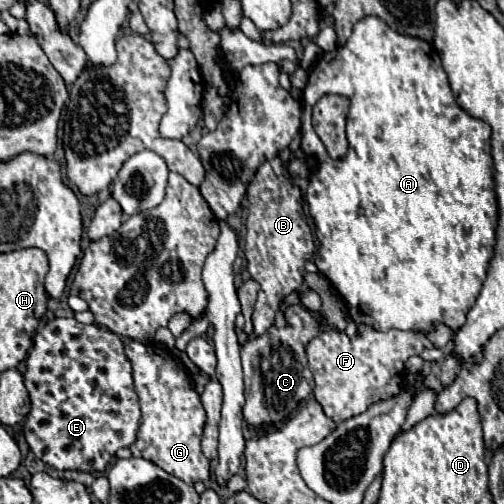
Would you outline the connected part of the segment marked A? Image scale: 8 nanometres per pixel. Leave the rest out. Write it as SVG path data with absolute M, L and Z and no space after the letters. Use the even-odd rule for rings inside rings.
M365 16L363 20L359 20L353 26L353 34L349 36L349 40L343 46L337 46L337 50L333 52L323 52L321 58L317 60L317 64L313 66L313 70L309 72L309 82L303 88L301 94L301 104L303 104L303 116L301 116L301 150L307 156L313 156L317 160L317 166L311 174L309 180L309 188L305 194L305 200L309 204L309 214L313 216L315 222L315 234L321 242L319 250L317 250L317 258L315 258L315 266L319 268L321 274L325 274L335 290L343 296L349 316L359 324L359 322L367 322L369 326L375 326L377 330L429 330L431 324L441 322L451 326L453 330L459 330L459 326L463 326L465 316L469 312L469 308L475 304L479 290L483 286L483 280L487 276L487 268L489 262L493 258L493 250L495 250L495 230L497 230L497 202L495 202L495 182L493 182L493 158L491 158L491 144L489 144L489 134L491 134L491 126L483 120L475 120L473 116L469 116L455 100L451 86L447 82L447 74L441 66L441 58L439 52L433 48L433 44L421 40L421 38L413 38L413 36L403 36L395 30L391 30L381 18L377 16ZM323 94L343 94L351 100L351 110L347 114L346 135L349 142L349 150L343 158L333 160L323 142L319 140L319 136L315 134L313 126L311 126L311 110L315 106L315 102L323 96Z

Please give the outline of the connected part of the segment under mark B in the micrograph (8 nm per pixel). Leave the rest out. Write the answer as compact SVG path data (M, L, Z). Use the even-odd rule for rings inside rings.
M273 158L259 166L253 180L247 186L247 238L245 238L245 258L247 270L253 280L259 282L261 292L253 310L253 332L247 340L255 340L265 334L275 320L275 312L279 310L285 294L291 294L303 284L305 262L313 258L315 242L309 224L303 214L301 190L293 186L285 174L279 158Z

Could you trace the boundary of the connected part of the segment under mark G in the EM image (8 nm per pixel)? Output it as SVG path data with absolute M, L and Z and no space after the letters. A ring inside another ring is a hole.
M131 340L125 344L125 354L133 364L133 380L143 412L143 424L139 428L137 440L131 444L133 456L155 462L159 468L187 484L209 482L209 460L201 452L205 410L201 406L199 394L193 390L191 376L171 352L153 344Z

